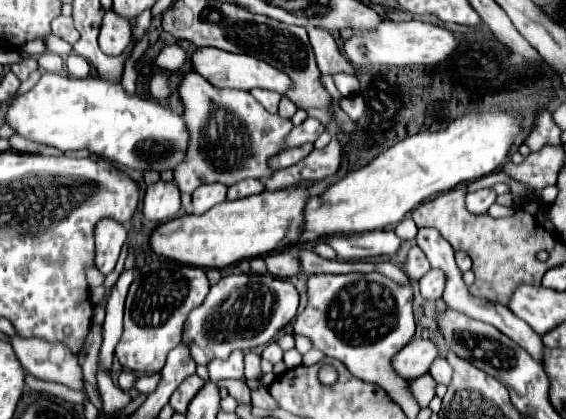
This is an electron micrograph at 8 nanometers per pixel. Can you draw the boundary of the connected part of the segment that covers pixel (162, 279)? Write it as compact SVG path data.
M157 259L139 269L125 303L125 331L115 349L119 363L135 373L159 373L165 365L167 353L181 343L181 331L189 311L201 305L207 293L209 281L201 267Z

